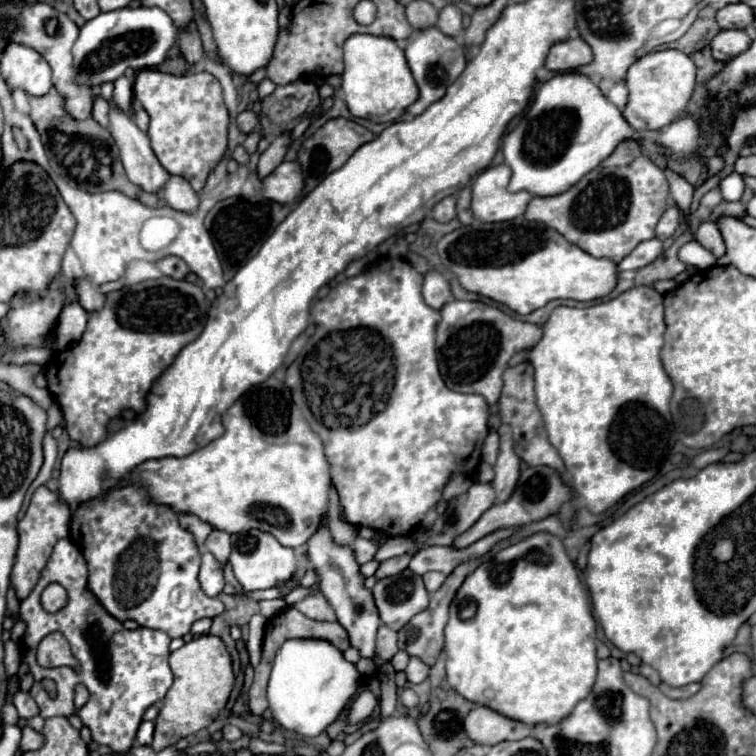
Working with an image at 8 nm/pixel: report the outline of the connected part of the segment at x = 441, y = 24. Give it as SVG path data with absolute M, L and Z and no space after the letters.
M447 5L439 11L439 21L437 21L437 27L445 33L445 35L457 35L461 29L463 29L463 23L461 23L461 11L455 7L455 5Z

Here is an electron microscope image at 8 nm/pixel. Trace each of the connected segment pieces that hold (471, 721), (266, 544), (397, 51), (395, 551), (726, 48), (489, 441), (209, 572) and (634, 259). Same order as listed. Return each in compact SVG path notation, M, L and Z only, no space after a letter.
M475 707L473 711L469 711L467 719L465 719L465 731L469 735L469 739L473 739L475 743L483 743L483 745L495 745L501 741L515 741L515 739L525 739L529 737L531 727L507 719L501 713L489 709L489 707Z
M259 529L235 533L235 535L231 535L231 547L233 547L233 551L231 551L229 563L245 593L257 591L257 589L269 589L279 583L285 583L297 571L297 559L295 559L293 549L283 547L271 533L265 533Z
M351 35L343 43L345 71L341 75L341 89L345 103L353 117L369 119L375 123L391 123L399 119L405 109L417 101L419 89L405 59L405 51L395 39L385 35Z
M391 537L383 543L383 547L377 551L375 559L379 561L385 561L385 559L391 559L391 557L397 557L397 555L403 555L407 551L411 551L413 547L413 541L409 537Z
M739 29L719 31L711 41L711 53L717 61L725 63L725 61L733 59L735 55L743 53L749 45L751 45L751 39Z
M491 431L483 443L483 461L493 465L495 459L497 459L497 453L499 453L499 433L497 431Z
M205 551L201 555L201 571L199 571L199 583L201 589L209 595L209 597L217 597L223 591L225 579L223 579L223 569L219 567L217 559Z
M647 239L641 241L623 261L617 263L617 271L629 271L629 269L641 269L645 265L651 265L657 257L663 253L663 243L659 239Z

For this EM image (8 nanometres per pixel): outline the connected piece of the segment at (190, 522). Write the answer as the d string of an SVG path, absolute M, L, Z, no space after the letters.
M179 515L179 523L181 523L183 529L187 529L187 531L195 537L197 547L201 547L201 545L205 543L207 535L213 531L211 525L203 523L203 521L201 521L199 517L195 517L195 515Z

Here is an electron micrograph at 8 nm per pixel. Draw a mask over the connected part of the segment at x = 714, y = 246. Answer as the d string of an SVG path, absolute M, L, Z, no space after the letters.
M705 221L705 223L701 223L699 227L697 227L697 235L695 235L695 239L705 247L705 249L709 249L717 259L721 259L723 255L725 255L725 241L723 241L723 237L721 237L721 231L719 231L719 227L713 223L713 221Z

